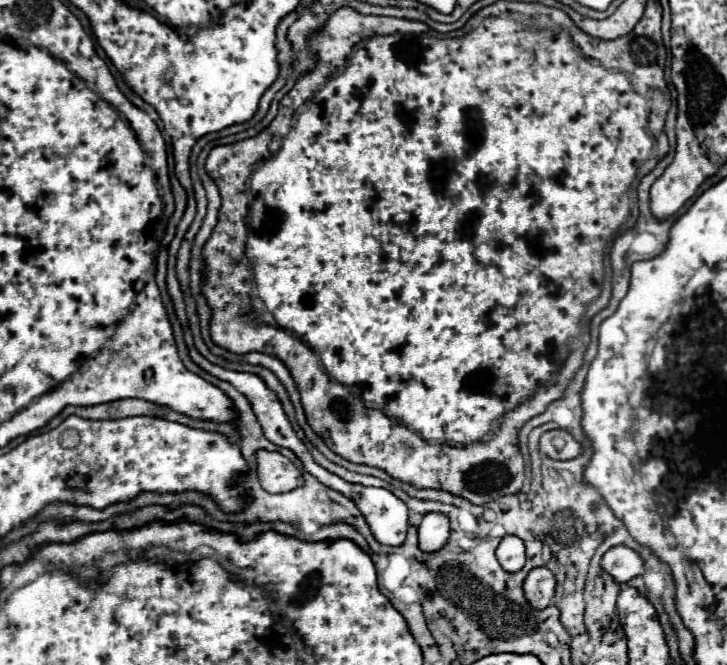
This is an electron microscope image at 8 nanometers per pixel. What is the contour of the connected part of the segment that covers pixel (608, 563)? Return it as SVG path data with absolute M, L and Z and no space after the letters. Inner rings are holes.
M616 545L604 553L602 569L610 573L616 583L628 583L632 577L644 573L644 561L634 549L626 545Z

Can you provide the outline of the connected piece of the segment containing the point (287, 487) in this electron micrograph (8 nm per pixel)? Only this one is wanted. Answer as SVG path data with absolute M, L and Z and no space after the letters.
M258 453L258 479L268 493L284 493L304 485L302 473L280 453Z

